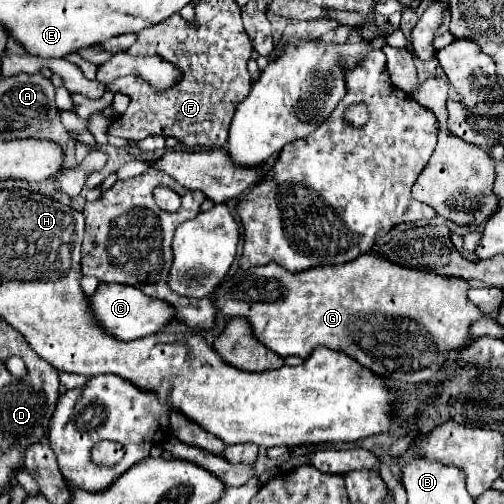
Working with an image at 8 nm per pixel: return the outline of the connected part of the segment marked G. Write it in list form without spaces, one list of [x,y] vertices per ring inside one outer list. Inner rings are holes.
[[[366,253],[366,255],[360,255],[354,261],[344,263],[344,265],[312,267],[312,269],[306,269],[306,271],[300,271],[300,273],[290,273],[290,271],[282,269],[280,265],[276,265],[276,263],[268,263],[264,267],[254,267],[254,269],[248,269],[248,271],[240,269],[240,271],[234,273],[232,279],[230,277],[224,279],[224,283],[218,287],[218,291],[214,295],[214,307],[216,307],[218,313],[224,315],[226,321],[230,321],[232,317],[244,317],[244,319],[248,319],[250,325],[252,325],[254,337],[258,341],[262,341],[268,349],[276,351],[282,357],[298,355],[298,357],[306,359],[306,357],[312,355],[312,351],[316,347],[324,345],[328,349],[346,353],[348,357],[352,357],[354,361],[358,361],[360,365],[364,365],[366,369],[370,369],[372,373],[388,377],[394,383],[422,383],[422,381],[434,381],[436,379],[436,375],[442,371],[442,365],[448,359],[448,353],[452,349],[462,349],[462,347],[468,345],[468,341],[470,341],[470,325],[482,317],[482,311],[468,299],[468,289],[470,289],[470,283],[466,279],[462,279],[462,277],[442,277],[442,275],[434,275],[434,273],[428,273],[428,271],[400,267],[400,265],[394,265],[394,263],[386,261],[386,259],[382,259],[382,257]]]

